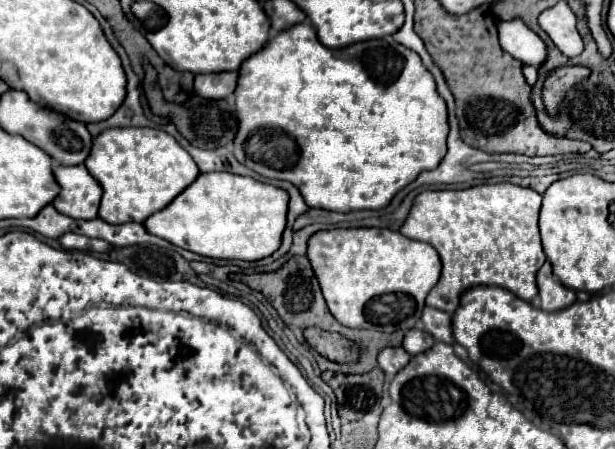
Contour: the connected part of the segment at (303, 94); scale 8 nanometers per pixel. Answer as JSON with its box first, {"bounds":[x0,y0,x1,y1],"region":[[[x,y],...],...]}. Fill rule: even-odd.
{"bounds":[234,21,450,213],"region":[[[308,21],[276,35],[274,39],[268,41],[268,47],[264,47],[264,51],[258,51],[258,55],[252,55],[252,59],[244,61],[244,67],[240,67],[240,77],[236,87],[236,113],[240,119],[240,133],[236,133],[234,139],[234,155],[236,159],[240,159],[240,163],[244,163],[246,167],[254,169],[256,173],[268,179],[290,181],[300,189],[308,207],[330,209],[338,213],[350,213],[360,209],[384,209],[394,199],[394,195],[400,189],[404,189],[408,183],[412,183],[422,171],[436,169],[440,165],[440,161],[446,155],[446,137],[450,127],[446,101],[438,95],[430,71],[420,63],[420,57],[412,49],[396,41],[384,41],[384,39],[354,43],[344,49],[328,49],[318,41],[316,29]]]}

